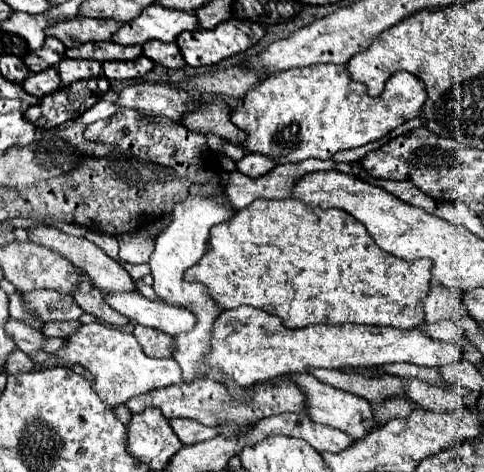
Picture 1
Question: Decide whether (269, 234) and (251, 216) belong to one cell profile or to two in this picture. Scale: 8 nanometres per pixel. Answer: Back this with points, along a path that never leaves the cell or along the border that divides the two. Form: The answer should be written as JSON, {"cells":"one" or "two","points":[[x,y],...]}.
{"cells":"one","points":[[266,219]]}

